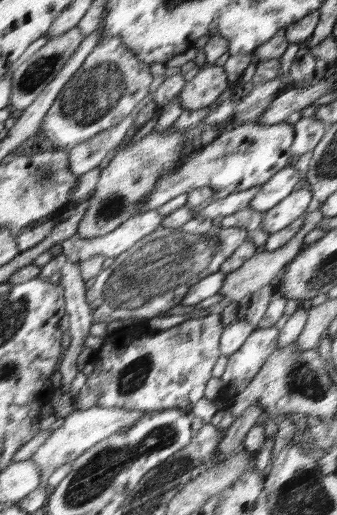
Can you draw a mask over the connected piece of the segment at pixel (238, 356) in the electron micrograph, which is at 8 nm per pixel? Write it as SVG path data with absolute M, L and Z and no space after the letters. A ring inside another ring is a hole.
M275 326L256 327L241 348L228 356L226 370L220 376L223 388L217 398L224 401L225 407L221 410L231 408L236 397L253 381L267 357L276 349L278 336Z

